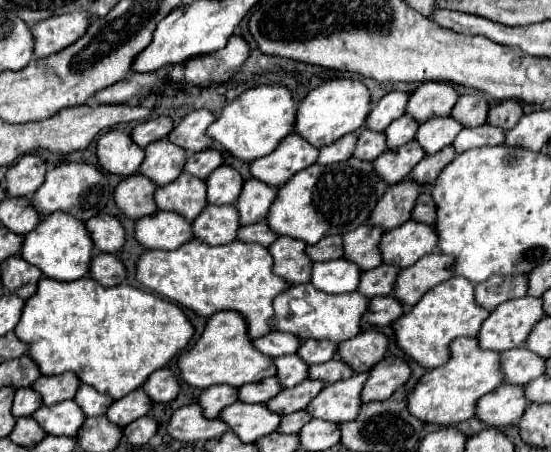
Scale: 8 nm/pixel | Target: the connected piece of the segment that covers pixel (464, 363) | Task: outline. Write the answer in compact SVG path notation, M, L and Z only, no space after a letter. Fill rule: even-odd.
M458 337L450 345L450 361L442 367L430 369L418 383L416 389L410 393L410 413L414 413L424 423L436 425L456 425L474 417L476 403L482 395L494 391L502 381L502 365L500 353L488 351L478 345L478 337Z

